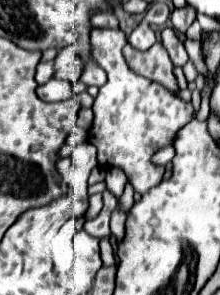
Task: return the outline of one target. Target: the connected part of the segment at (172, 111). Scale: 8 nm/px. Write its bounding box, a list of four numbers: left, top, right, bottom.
[88,28,194,194]

